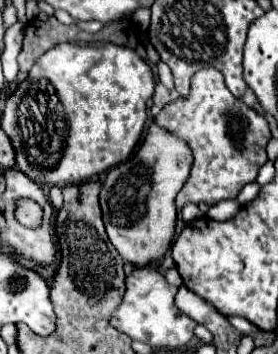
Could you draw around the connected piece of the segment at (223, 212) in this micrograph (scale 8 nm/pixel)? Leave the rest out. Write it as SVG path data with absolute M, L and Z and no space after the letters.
M228 199L228 201L222 201L222 203L212 205L210 211L208 211L208 217L214 219L214 221L228 221L228 219L232 219L238 211L240 211L238 199Z

